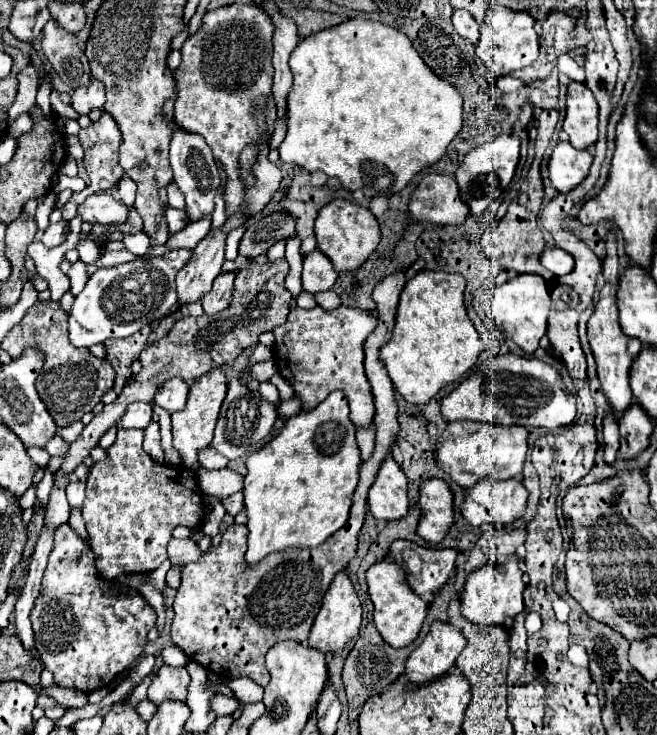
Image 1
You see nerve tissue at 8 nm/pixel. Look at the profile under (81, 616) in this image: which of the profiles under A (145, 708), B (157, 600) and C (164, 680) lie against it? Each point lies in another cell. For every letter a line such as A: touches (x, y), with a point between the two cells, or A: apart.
A: apart
B: touches (149, 604)
C: apart

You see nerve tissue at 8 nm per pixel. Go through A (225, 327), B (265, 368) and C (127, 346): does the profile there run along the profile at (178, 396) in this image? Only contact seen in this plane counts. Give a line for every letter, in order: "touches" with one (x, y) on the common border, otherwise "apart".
A: touches (167, 380)
B: apart
C: apart

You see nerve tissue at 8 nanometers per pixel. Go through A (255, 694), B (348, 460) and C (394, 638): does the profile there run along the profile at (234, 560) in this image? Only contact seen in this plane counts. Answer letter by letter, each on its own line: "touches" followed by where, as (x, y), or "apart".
A: touches (249, 679)
B: touches (306, 547)
C: apart

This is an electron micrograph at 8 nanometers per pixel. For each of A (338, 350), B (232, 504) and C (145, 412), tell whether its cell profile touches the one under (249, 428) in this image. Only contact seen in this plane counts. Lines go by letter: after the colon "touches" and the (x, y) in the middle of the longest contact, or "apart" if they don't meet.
A: apart
B: apart
C: apart

